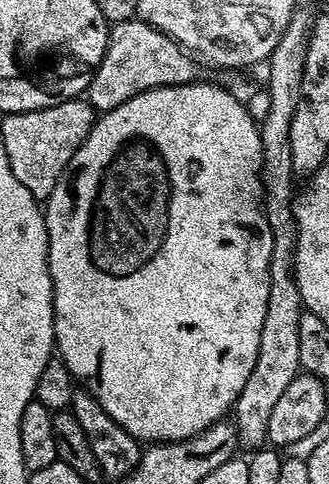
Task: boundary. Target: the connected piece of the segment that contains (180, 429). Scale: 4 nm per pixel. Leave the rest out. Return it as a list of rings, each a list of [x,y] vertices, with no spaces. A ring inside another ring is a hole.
[[[195,80],[183,86],[161,86],[148,92],[140,92],[140,96],[132,96],[120,108],[112,108],[105,111],[95,121],[90,129],[90,135],[84,140],[84,144],[72,156],[67,164],[65,172],[60,176],[56,188],[52,188],[49,198],[44,202],[46,216],[46,231],[48,232],[48,252],[50,253],[50,275],[52,276],[52,288],[54,289],[54,345],[60,355],[62,363],[70,369],[70,377],[84,384],[89,394],[98,401],[100,408],[104,410],[120,426],[129,432],[142,444],[156,442],[179,442],[185,438],[196,436],[204,432],[213,422],[223,421],[235,409],[235,402],[241,394],[241,389],[252,375],[256,366],[257,352],[260,349],[260,332],[264,325],[264,316],[268,310],[269,286],[270,286],[270,262],[273,260],[273,234],[269,228],[264,209],[263,186],[262,186],[262,150],[261,132],[259,123],[255,122],[250,113],[246,111],[243,99],[229,94],[222,86],[213,86],[210,82]]]

